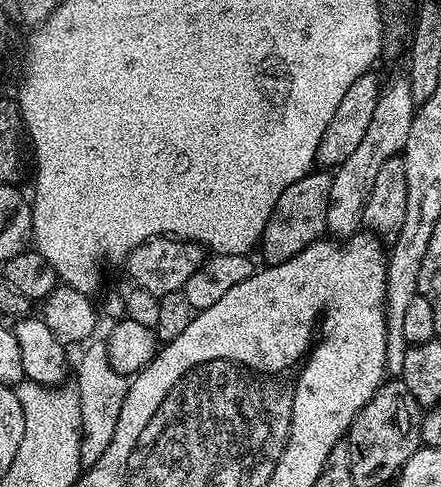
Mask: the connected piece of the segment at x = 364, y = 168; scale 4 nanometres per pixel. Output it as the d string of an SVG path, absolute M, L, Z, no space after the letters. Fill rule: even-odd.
M406 72L395 73L382 84L377 107L373 107L373 119L369 119L369 131L365 131L365 139L361 139L353 155L349 155L349 159L345 159L334 170L329 192L326 227L328 234L339 239L346 239L360 232L366 201L373 189L373 183L376 182L377 171L386 160L396 156L402 150L416 110L417 106L413 99L413 91L409 91L409 79Z

